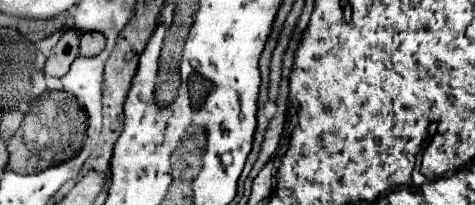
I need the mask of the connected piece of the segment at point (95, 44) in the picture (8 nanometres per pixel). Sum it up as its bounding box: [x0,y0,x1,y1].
[80,31,106,57]

